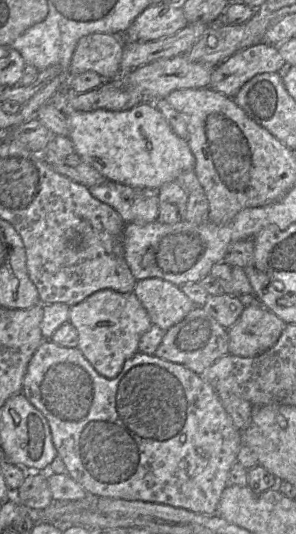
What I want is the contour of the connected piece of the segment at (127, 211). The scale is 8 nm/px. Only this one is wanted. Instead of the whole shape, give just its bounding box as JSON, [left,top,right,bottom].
[88,181,158,224]

